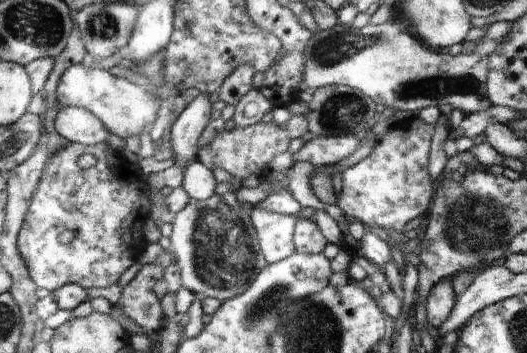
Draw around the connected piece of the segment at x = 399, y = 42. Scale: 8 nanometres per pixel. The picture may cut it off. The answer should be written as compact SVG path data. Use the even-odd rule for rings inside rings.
M393 20L378 25L369 23L360 29L353 28L351 24L338 22L330 30L318 30L308 40L309 44L303 52L305 84L312 89L329 85L347 85L361 89L361 92L372 97L377 104L382 104L383 108L391 108L391 110L417 112L427 106L438 106L442 112L461 110L463 116L473 116L489 108L487 99L489 100L490 58L503 40L483 39L471 54L451 55L448 51L433 52L431 47L427 48L423 44L419 46L419 42L405 32L405 27L405 22Z

